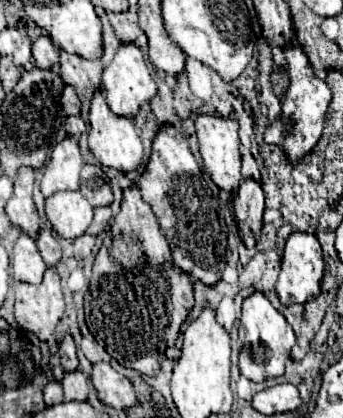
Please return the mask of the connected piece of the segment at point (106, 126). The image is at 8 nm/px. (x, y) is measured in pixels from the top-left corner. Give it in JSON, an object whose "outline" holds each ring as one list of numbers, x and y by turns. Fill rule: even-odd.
{"outline":[[100,90,94,92,92,96,92,102,90,102,90,114,88,114,88,120,90,120,90,130,88,130,88,146,90,146,90,152,96,156,96,160,102,164,102,166,110,166,110,168,116,168,120,172,128,172,128,170,134,170,138,168,138,164,142,162,142,142,136,134,136,128,132,124,130,118,126,116,116,116,108,104,106,104,106,98]]}

